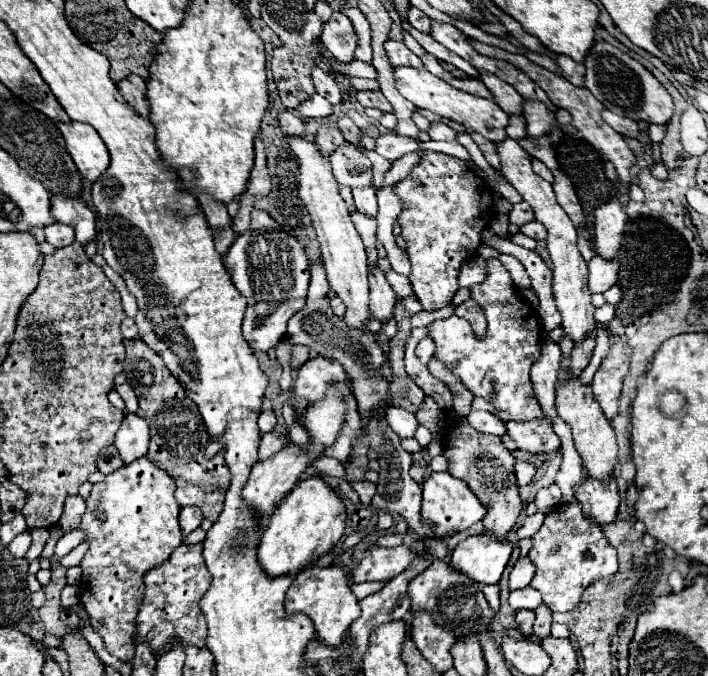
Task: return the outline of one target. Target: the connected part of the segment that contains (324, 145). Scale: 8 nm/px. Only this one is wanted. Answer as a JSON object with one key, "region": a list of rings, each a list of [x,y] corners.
{"region":[[[324,126],[316,132],[316,140],[314,140],[320,148],[320,152],[324,154],[324,158],[332,156],[332,150],[336,150],[336,146],[342,146],[344,136],[338,130],[338,126]]]}

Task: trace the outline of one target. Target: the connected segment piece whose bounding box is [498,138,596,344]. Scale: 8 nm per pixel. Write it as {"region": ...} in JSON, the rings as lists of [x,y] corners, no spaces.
{"region":[[[506,138],[506,142],[498,144],[498,154],[502,160],[502,176],[520,192],[520,196],[532,206],[536,220],[542,222],[548,230],[548,252],[550,258],[554,262],[554,280],[552,280],[552,290],[554,290],[554,298],[556,298],[556,306],[562,314],[562,328],[566,330],[566,334],[572,336],[574,344],[582,344],[592,330],[596,328],[596,320],[594,320],[594,304],[592,304],[592,292],[588,290],[588,266],[578,250],[576,244],[576,228],[572,224],[572,220],[568,218],[568,214],[562,210],[562,206],[556,202],[552,184],[542,180],[538,174],[532,172],[530,166],[530,156],[528,152],[512,138]]]}

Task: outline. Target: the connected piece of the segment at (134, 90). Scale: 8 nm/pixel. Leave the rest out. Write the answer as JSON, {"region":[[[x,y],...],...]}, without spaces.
{"region":[[[128,76],[118,84],[122,98],[140,114],[148,116],[148,100],[146,100],[146,80],[140,76]]]}

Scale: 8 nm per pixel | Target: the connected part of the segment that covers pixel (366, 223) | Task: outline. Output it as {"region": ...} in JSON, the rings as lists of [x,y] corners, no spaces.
{"region":[[[360,212],[352,214],[352,222],[358,230],[358,234],[362,236],[362,242],[366,246],[368,252],[368,268],[372,270],[372,266],[376,266],[378,262],[378,252],[376,252],[376,218],[368,218]]]}

